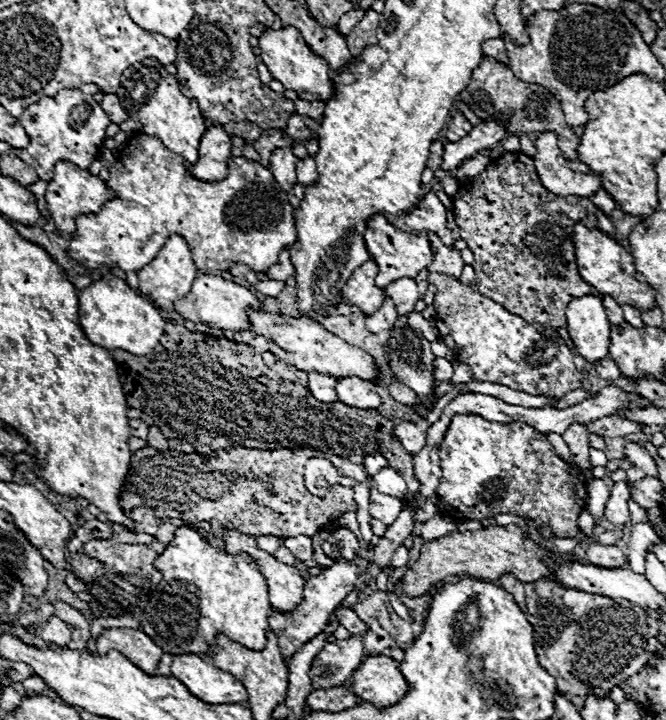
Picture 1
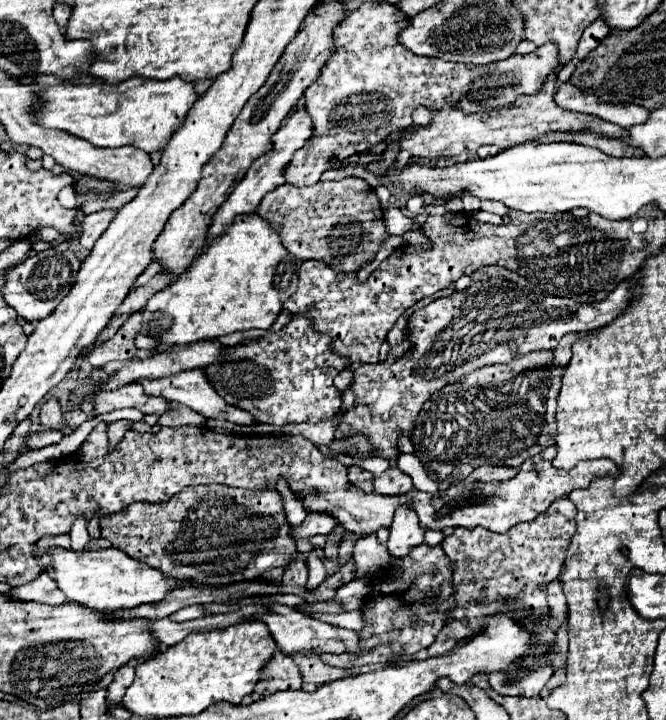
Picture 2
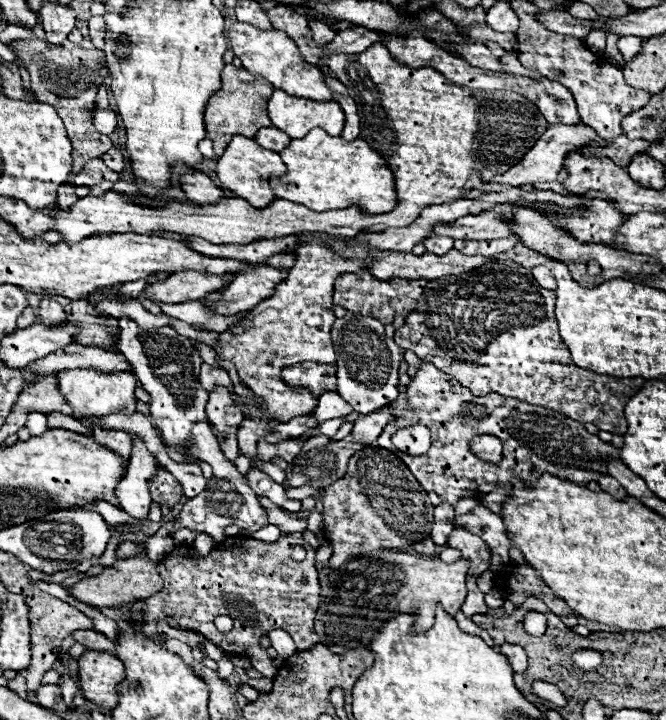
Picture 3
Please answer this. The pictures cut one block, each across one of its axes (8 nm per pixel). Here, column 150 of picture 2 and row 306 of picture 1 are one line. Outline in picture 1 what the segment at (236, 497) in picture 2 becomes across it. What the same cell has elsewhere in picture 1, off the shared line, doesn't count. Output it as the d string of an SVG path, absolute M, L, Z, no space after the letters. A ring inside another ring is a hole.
M504 154L502 158L488 164L488 168L460 184L460 190L454 194L454 216L456 224L462 230L462 238L468 248L474 252L474 286L500 302L512 314L522 316L530 324L542 324L548 328L564 328L566 316L564 310L568 300L576 296L598 294L590 284L586 284L576 266L574 246L572 246L572 228L576 222L586 224L588 228L596 226L596 206L588 198L566 196L560 198L548 192L540 180L534 166L526 166L516 160L516 154Z

